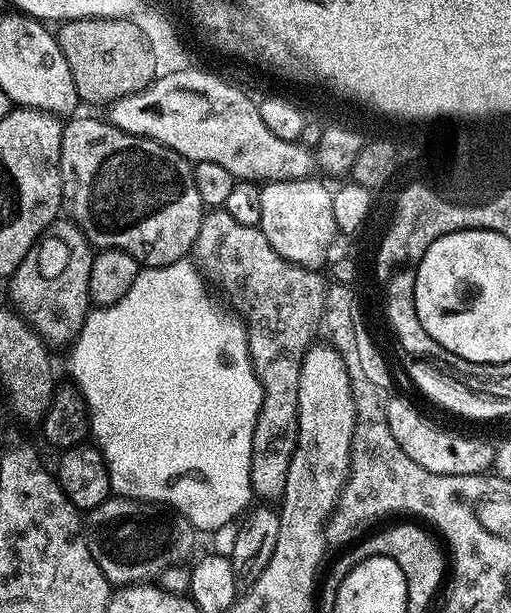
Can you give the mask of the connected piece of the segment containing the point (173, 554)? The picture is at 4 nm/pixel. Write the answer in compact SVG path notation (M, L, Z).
M109 496L86 518L86 537L90 552L98 568L102 568L109 583L116 588L159 579L163 570L187 563L193 557L191 533L193 531L185 518L173 516L160 508L134 505L133 499L119 496Z

